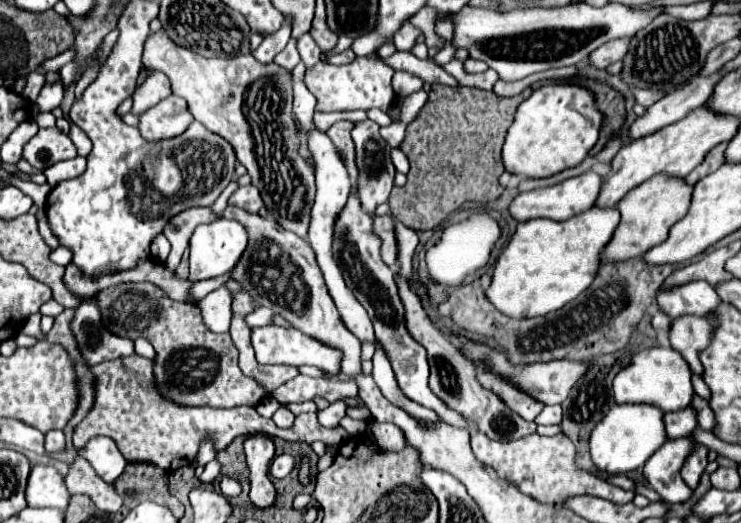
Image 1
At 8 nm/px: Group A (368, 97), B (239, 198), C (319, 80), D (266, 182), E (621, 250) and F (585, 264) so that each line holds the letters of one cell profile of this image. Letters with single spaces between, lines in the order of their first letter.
A C
B
D
E
F

